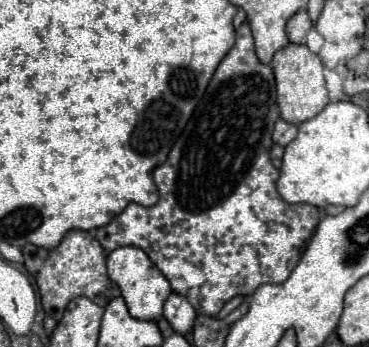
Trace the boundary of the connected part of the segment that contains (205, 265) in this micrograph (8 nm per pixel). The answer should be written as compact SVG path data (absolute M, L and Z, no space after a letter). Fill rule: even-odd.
M243 22L237 30L235 46L217 66L207 92L173 144L167 162L153 170L159 190L157 204L149 208L129 204L119 216L97 230L99 244L105 252L119 246L143 248L171 282L173 292L185 296L197 314L205 316L217 316L223 304L237 294L251 296L261 284L285 282L301 258L301 246L307 244L319 222L319 210L311 204L287 204L275 188L279 170L271 164L269 150L277 120L279 108L275 102L273 70L269 64L257 60L249 24Z

